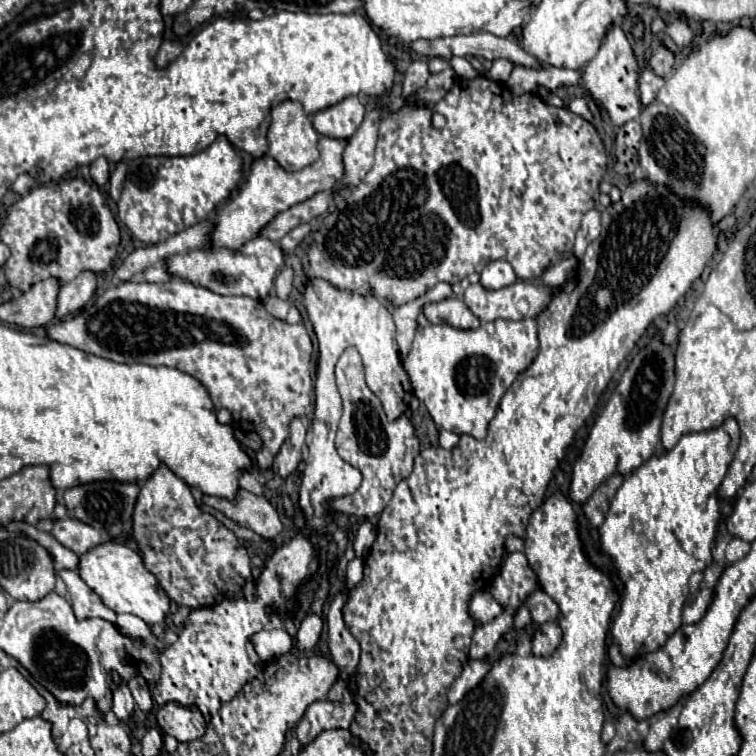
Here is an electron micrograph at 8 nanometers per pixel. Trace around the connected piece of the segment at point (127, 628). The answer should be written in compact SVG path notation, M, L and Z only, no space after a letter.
M122 613L116 617L116 625L122 629L122 633L130 635L130 637L138 637L138 639L150 639L150 627L136 615L130 613Z

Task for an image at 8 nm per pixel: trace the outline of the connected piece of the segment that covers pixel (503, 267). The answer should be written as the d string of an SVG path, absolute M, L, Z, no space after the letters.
M494 261L486 265L486 269L480 273L480 283L490 289L498 287L508 287L510 283L516 283L518 277L508 261Z

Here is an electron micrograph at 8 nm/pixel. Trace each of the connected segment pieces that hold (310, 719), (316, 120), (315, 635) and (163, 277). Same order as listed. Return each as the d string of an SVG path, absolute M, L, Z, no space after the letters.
M320 699L306 707L300 723L298 723L298 739L300 743L310 743L318 731L326 731L330 727L350 727L356 713L356 703L328 701Z
M350 95L312 115L312 125L320 135L334 139L350 139L364 119L364 105L356 95Z
M316 613L306 615L296 633L296 647L302 651L312 651L320 641L322 629L324 629L324 621L320 615Z
M148 267L142 275L142 281L148 281L148 283L164 283L168 279L172 279L172 277L166 273L164 267Z

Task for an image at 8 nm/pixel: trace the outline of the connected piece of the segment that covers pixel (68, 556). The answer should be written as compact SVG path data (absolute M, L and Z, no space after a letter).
M10 523L6 529L8 529L8 531L26 531L32 539L36 539L42 547L46 547L46 549L50 551L50 555L54 557L56 571L62 571L62 569L78 571L80 557L78 557L74 551L70 551L70 549L62 547L62 545L60 545L52 535L46 535L46 533L38 531L36 527L30 527L30 525L26 525L26 523Z

